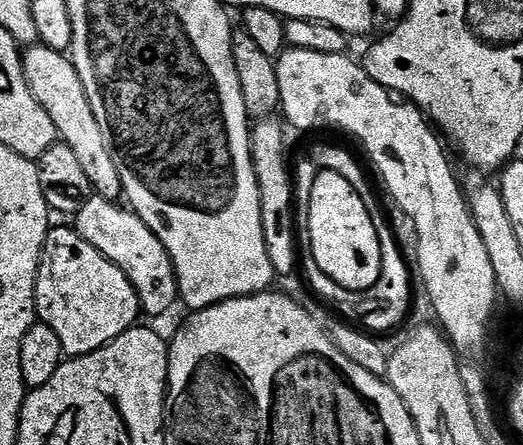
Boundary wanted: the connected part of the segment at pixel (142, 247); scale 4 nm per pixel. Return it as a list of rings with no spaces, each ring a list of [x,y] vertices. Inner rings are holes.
[[[94,197],[75,216],[74,230],[102,257],[106,257],[134,285],[140,298],[140,305],[145,316],[164,315],[175,303],[178,303],[180,286],[176,284],[176,270],[172,268],[170,257],[158,241],[158,237],[144,222],[136,216],[136,212],[127,206],[110,199]]]

